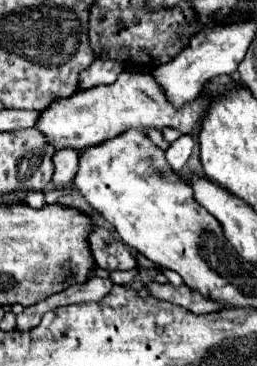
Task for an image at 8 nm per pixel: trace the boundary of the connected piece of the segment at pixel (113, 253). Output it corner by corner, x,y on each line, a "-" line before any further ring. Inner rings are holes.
95,228
89,236
89,244
97,266
109,272
137,268
137,260
133,258
131,250
121,240
117,240
109,230

